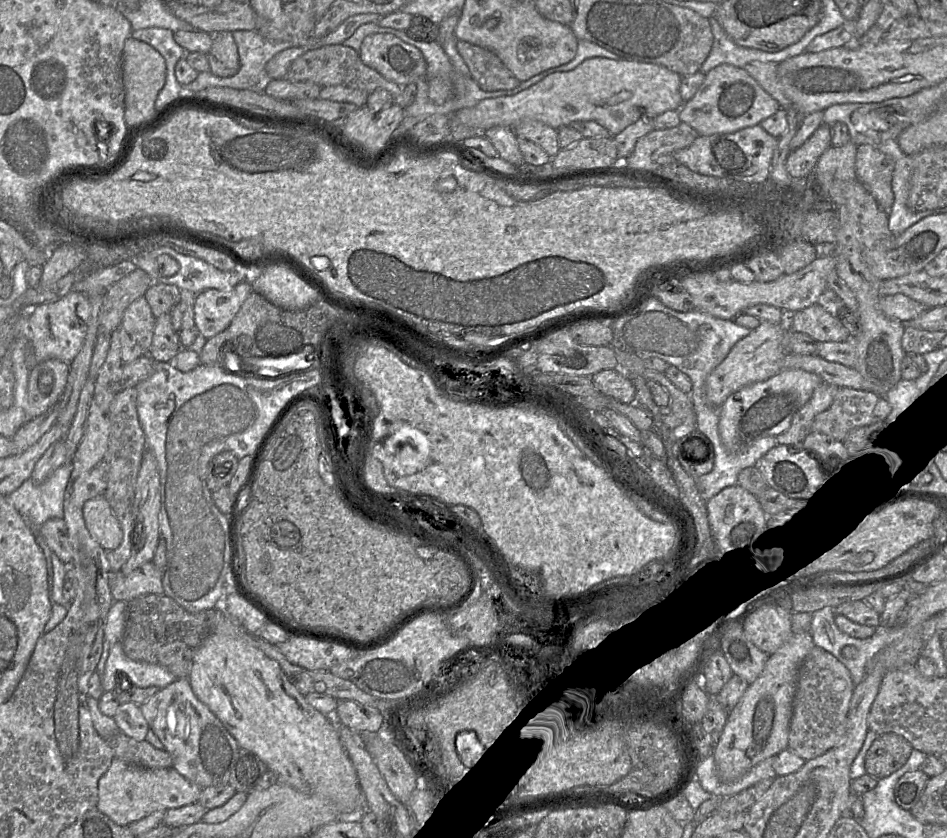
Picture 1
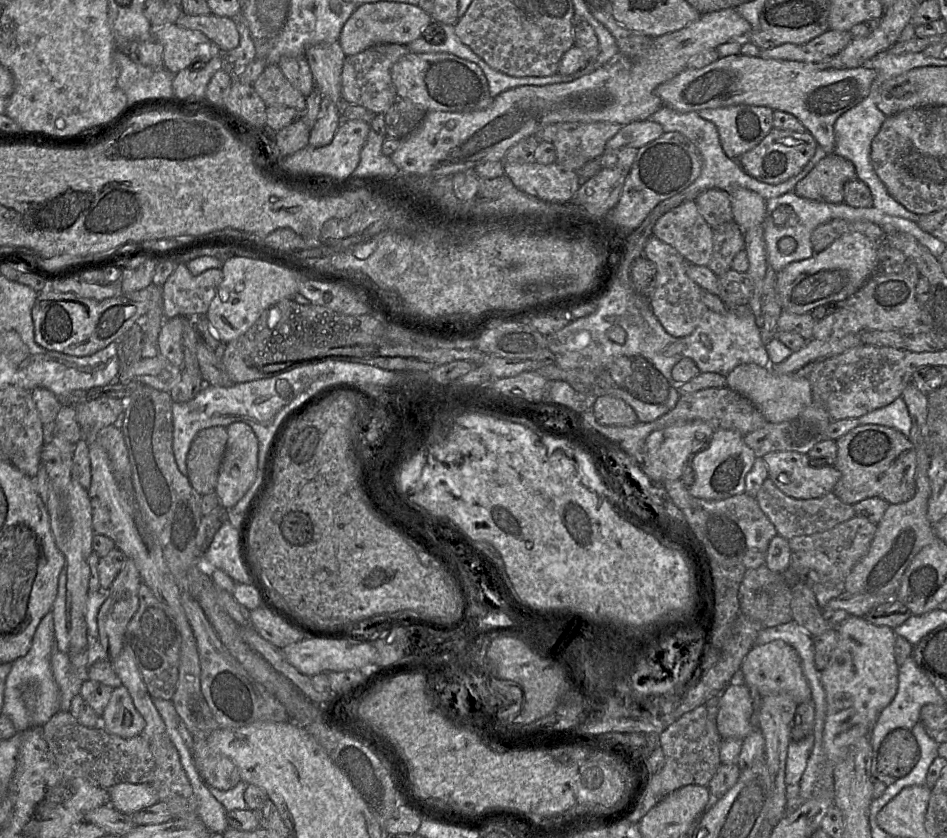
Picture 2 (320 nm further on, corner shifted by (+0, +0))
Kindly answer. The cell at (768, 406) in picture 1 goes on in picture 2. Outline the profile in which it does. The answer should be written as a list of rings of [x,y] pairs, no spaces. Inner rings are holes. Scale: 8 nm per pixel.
[[[735,430],[714,431],[709,442],[692,461],[694,483],[689,493],[705,500],[722,500],[745,492],[745,478],[755,461],[755,454],[744,442],[744,435]]]

